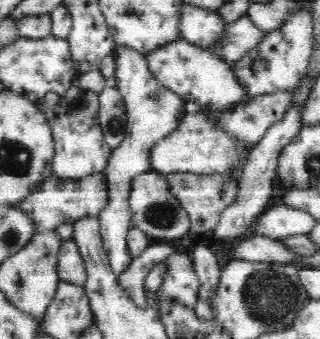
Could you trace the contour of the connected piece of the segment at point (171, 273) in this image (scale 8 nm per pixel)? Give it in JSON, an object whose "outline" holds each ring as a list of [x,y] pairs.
{"outline":[[[173,252],[166,258],[164,265],[167,267],[164,286],[162,286],[164,295],[173,301],[194,308],[195,302],[199,299],[199,282],[193,271],[192,260],[186,253]]]}

